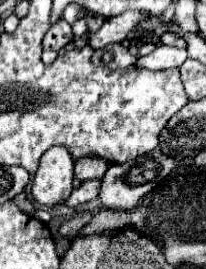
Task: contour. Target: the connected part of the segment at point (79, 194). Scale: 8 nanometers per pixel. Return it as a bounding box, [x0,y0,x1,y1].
[65,179,101,207]

